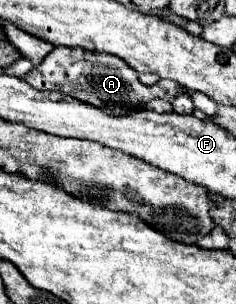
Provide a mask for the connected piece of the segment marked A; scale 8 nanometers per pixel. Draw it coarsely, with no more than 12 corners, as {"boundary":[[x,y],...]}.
{"boundary":[[56,46],[24,76],[112,116],[186,92],[172,80],[144,86],[110,54],[76,60]]}

